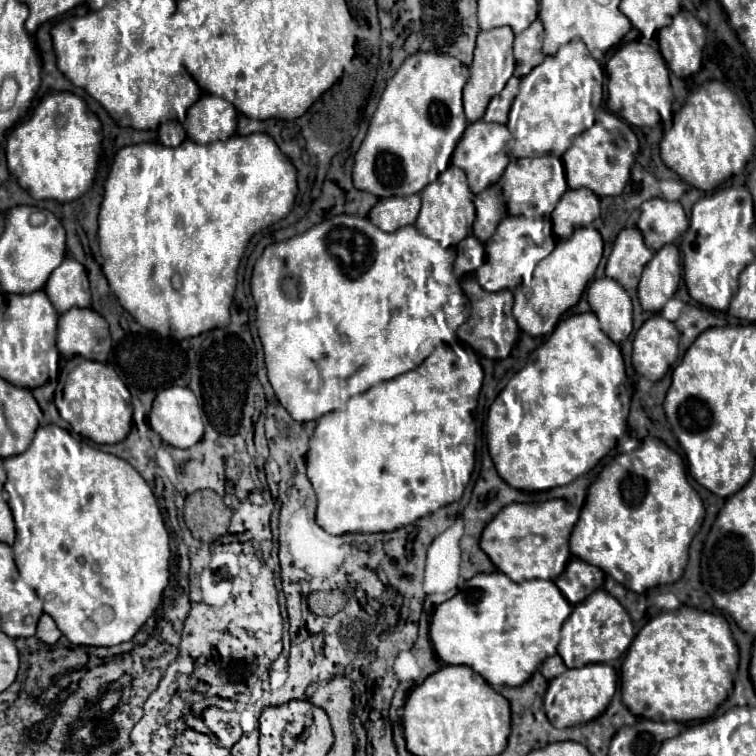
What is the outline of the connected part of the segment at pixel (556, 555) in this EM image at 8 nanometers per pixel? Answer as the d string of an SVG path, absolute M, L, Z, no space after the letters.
M547 500L541 504L509 504L483 530L481 548L493 560L497 570L513 582L543 578L555 580L567 566L569 536L579 520L579 510L567 500Z

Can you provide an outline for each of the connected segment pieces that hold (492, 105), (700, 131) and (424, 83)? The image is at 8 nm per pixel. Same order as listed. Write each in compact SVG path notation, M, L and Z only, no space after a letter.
M511 78L509 84L503 88L501 96L495 96L491 102L489 102L489 108L483 116L485 122L499 122L499 124L505 124L507 122L507 116L509 116L509 108L515 100L519 92L519 78Z
M712 80L692 90L683 108L674 114L672 126L664 132L661 140L661 158L671 170L681 176L681 180L699 190L711 192L743 171L745 164L753 158L753 138L755 126L743 110L741 100L723 82Z
M435 52L409 56L387 82L371 118L367 136L355 154L353 184L379 198L421 192L450 165L451 156L467 128L462 91L469 68L457 58Z

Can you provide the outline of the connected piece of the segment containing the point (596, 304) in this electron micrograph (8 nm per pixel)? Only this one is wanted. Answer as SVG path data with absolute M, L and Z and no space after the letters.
M593 280L587 290L591 310L599 318L601 330L615 342L621 344L633 330L633 306L625 288L611 280Z

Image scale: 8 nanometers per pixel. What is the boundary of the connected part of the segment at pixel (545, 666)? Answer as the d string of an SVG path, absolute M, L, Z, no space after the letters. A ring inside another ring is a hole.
M551 656L551 658L547 658L547 660L541 664L541 674L543 674L547 680L553 680L553 678L561 676L565 670L567 670L567 666L563 664L561 656Z

